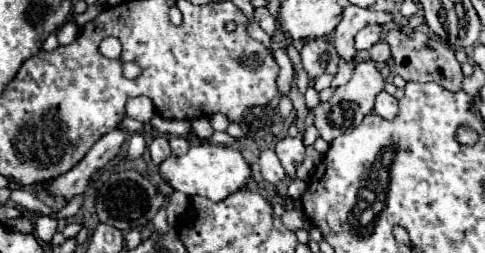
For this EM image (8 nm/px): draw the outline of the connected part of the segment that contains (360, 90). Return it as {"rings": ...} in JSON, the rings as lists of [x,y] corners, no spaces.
{"rings":[[[363,61],[363,63],[357,63],[355,65],[355,71],[353,71],[353,77],[349,79],[347,85],[343,87],[337,87],[333,91],[333,97],[327,101],[327,103],[319,103],[317,109],[313,111],[315,113],[315,127],[319,129],[321,137],[325,141],[333,141],[335,137],[343,135],[345,131],[357,127],[365,115],[373,113],[373,105],[375,105],[375,97],[377,93],[381,93],[385,89],[385,79],[381,75],[381,71],[375,67],[375,61]]]}

